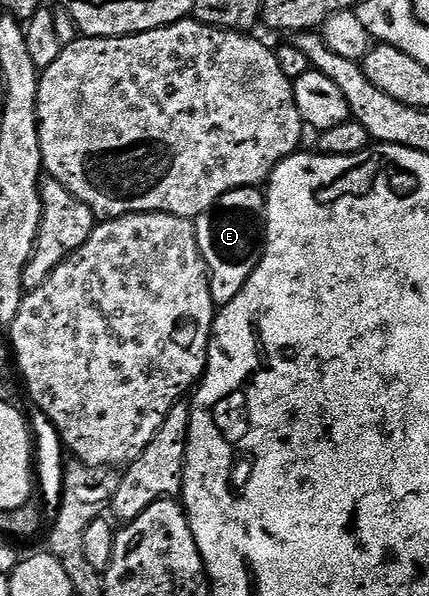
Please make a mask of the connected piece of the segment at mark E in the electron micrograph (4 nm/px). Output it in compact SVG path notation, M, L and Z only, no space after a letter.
M259 188L232 189L226 195L218 198L202 216L195 218L194 224L196 226L198 247L202 251L202 259L206 259L206 263L208 264L212 302L217 307L230 304L234 299L234 295L238 295L238 291L242 291L242 287L246 287L250 275L258 267L260 256L264 254L265 204L265 194Z

